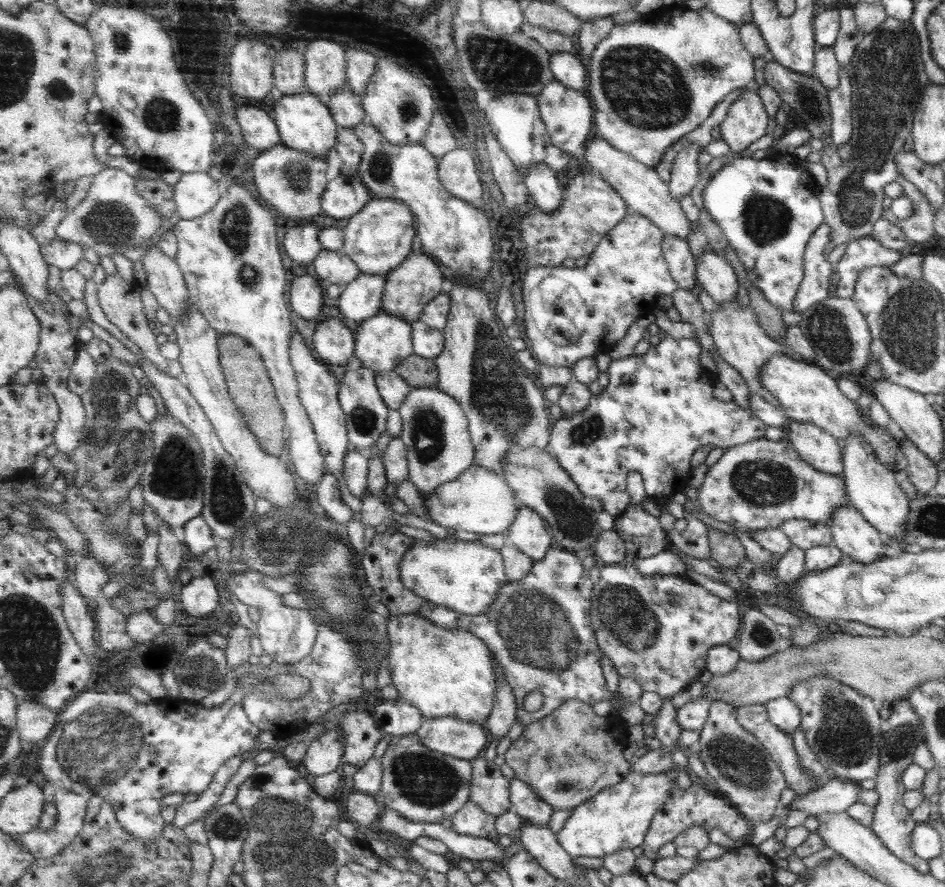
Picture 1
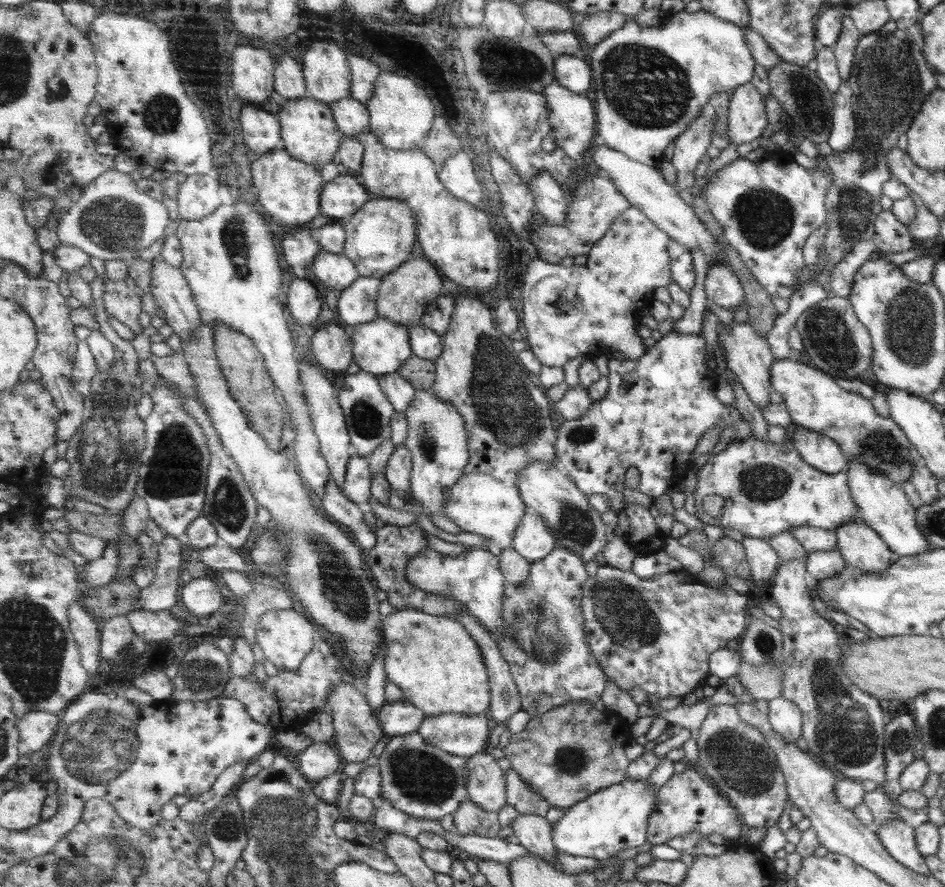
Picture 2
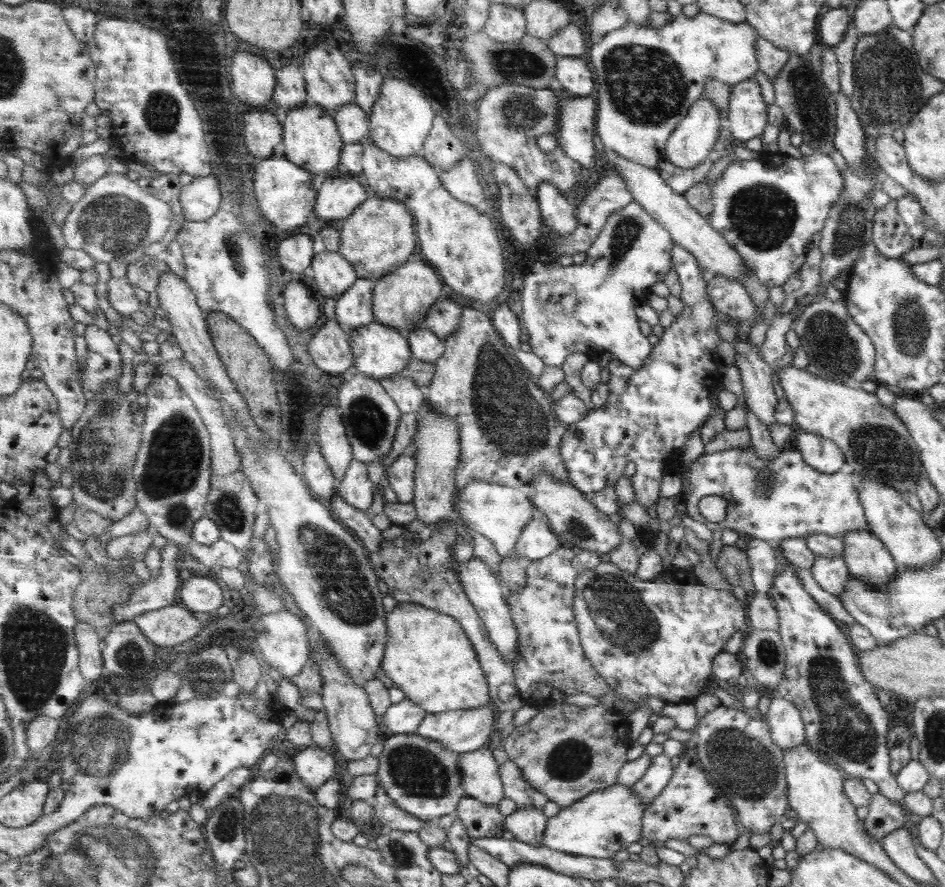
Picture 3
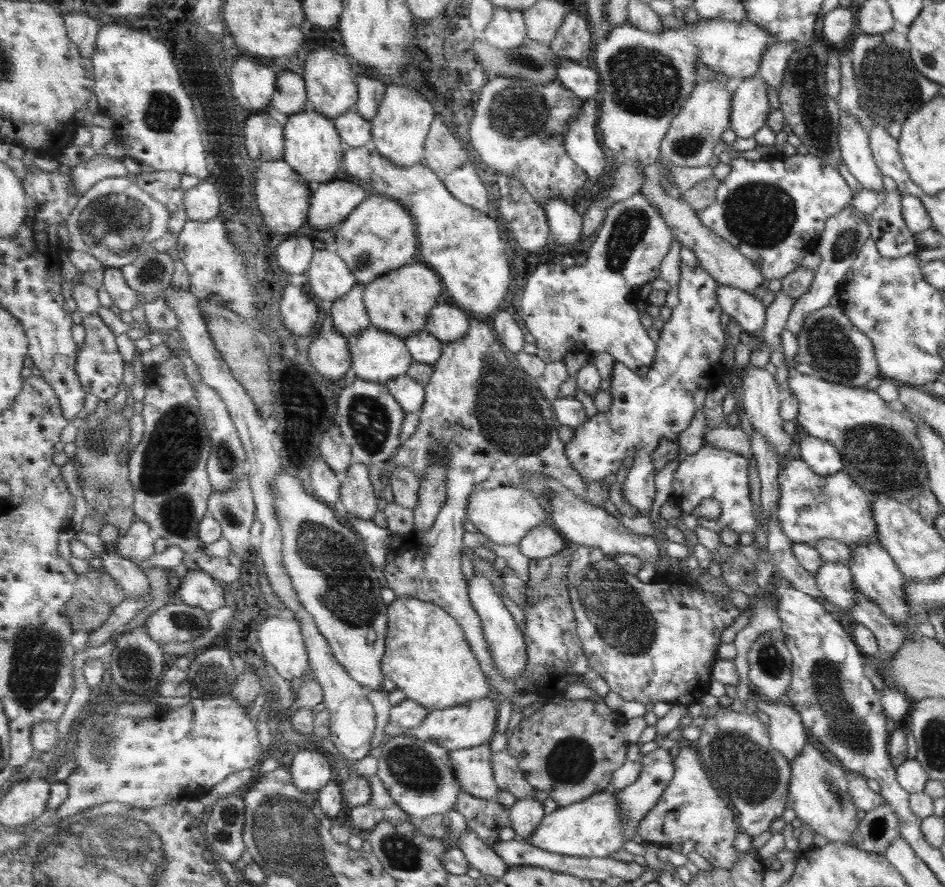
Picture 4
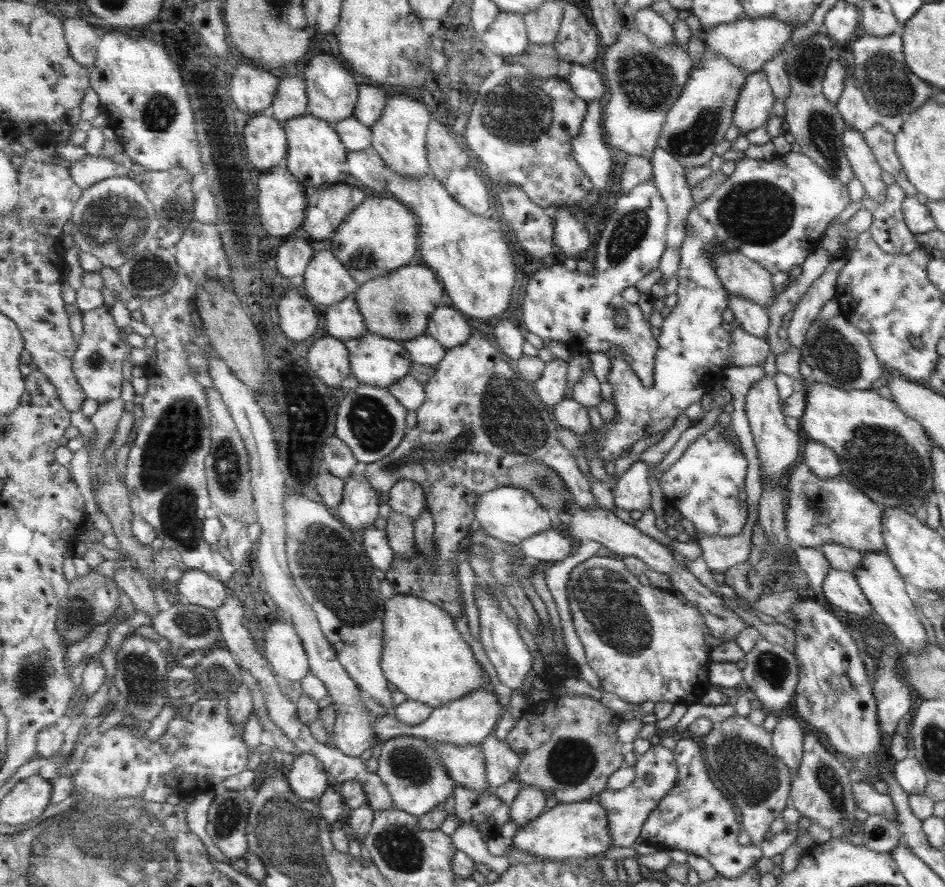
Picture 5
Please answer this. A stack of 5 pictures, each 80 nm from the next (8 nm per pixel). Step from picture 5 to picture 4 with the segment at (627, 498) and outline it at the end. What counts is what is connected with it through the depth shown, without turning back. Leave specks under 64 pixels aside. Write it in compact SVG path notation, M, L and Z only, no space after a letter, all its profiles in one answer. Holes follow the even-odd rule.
M686 246L681 251L682 277L679 282L678 296L680 305L675 308L670 318L664 323L657 341L656 359L651 370L645 375L637 374L620 360L614 360L610 373L610 389L613 397L613 404L609 411L598 412L595 416L589 417L583 425L573 430L573 437L567 445L567 456L573 468L585 479L585 482L598 481L601 483L609 474L615 474L624 466L626 458L634 458L634 465L630 468L626 480L623 482L623 496L627 504L637 511L646 512L651 509L655 502L655 466L653 466L653 452L659 446L657 440L679 440L681 432L689 428L693 422L693 416L697 410L705 408L705 398L715 387L722 375L724 368L719 362L724 346L726 332L719 327L719 314L715 288L718 283L711 278L711 275L700 265L697 255Z

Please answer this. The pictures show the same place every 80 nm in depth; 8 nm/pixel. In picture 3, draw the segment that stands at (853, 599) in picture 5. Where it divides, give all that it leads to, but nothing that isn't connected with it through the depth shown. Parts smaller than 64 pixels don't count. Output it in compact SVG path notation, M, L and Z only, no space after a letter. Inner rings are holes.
M817 556L810 573L821 590L837 598L838 594L843 592L844 584L850 576L842 558L837 556Z

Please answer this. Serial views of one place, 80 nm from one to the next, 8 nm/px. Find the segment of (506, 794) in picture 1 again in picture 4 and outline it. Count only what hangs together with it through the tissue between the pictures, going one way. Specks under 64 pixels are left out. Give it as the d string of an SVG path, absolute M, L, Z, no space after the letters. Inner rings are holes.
M489 743L473 748L450 750L455 776L462 784L462 790L477 798L496 800L500 788L493 774L492 752Z

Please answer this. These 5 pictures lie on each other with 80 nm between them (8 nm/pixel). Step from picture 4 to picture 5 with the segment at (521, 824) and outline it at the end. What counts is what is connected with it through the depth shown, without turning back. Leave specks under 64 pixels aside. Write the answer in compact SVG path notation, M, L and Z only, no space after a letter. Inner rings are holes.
M527 785L512 802L510 815L518 827L527 826L547 810L547 796L538 786Z

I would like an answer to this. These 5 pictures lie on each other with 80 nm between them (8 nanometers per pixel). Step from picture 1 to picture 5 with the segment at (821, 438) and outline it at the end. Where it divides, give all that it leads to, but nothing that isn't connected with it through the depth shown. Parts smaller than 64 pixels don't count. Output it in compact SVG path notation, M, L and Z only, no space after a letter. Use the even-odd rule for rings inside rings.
M810 440L803 444L802 463L821 480L835 478L840 475L840 464L835 453L821 443Z

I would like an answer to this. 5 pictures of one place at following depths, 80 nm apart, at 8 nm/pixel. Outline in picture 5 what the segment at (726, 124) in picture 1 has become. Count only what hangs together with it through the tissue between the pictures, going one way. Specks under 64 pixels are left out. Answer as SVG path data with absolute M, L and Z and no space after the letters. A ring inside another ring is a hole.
M762 71L751 73L745 78L731 117L732 125L739 129L741 135L764 126L765 118L769 118L773 96L768 83L766 74Z

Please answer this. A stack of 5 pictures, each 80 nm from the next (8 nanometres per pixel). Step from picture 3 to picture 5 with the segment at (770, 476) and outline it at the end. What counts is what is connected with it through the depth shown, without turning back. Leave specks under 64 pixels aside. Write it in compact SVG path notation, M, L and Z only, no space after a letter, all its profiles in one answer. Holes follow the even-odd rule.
M721 415L715 425L693 441L680 458L659 478L659 485L667 504L673 506L675 510L679 510L684 519L693 524L698 539L703 534L735 536L741 533L746 525L745 477L746 467L749 466L749 463L739 446L724 440L724 436L722 436L728 430L725 421L727 418L726 415ZM795 463L787 476L787 500L784 508L784 532L791 545L819 548L823 544L839 544L861 554L885 554L881 537L883 508L866 498L857 488L839 476L821 480L803 464Z

